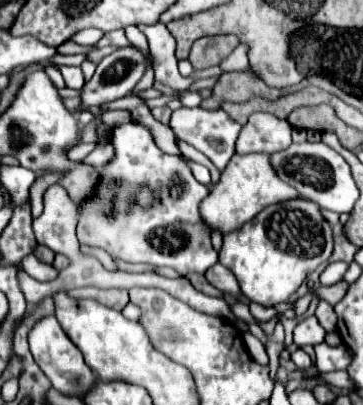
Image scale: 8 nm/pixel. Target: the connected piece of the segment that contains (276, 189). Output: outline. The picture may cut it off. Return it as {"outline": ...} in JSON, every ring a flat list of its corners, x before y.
{"outline":[[251,152,251,154,235,154,229,160,227,168,221,172,219,184,213,186,209,196,201,202,201,216,213,230,219,228,223,234,237,230,243,222,255,218,265,206,297,198,297,190,293,190,293,186,277,178,277,172,273,170,269,158,271,154]]}

